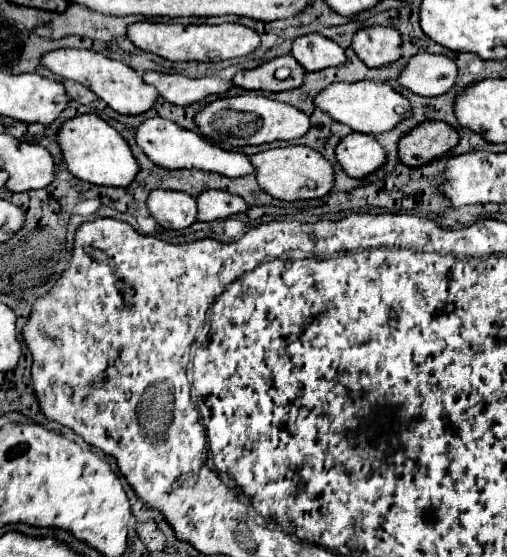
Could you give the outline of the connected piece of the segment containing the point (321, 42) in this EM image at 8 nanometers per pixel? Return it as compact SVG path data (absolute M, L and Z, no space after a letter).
M310 33L296 37L292 41L292 51L290 55L306 69L306 71L320 71L326 67L336 67L346 61L344 49L334 43L332 39L320 35L320 33Z

